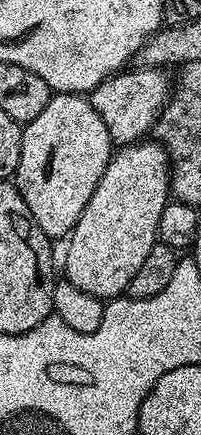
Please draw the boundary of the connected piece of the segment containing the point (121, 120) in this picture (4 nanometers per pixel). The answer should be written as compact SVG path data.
M137 66L136 71L124 69L119 73L103 79L96 88L90 92L90 101L102 117L106 129L110 133L113 144L127 145L143 140L144 135L153 128L154 122L160 113L162 104L170 95L170 79L158 67Z

